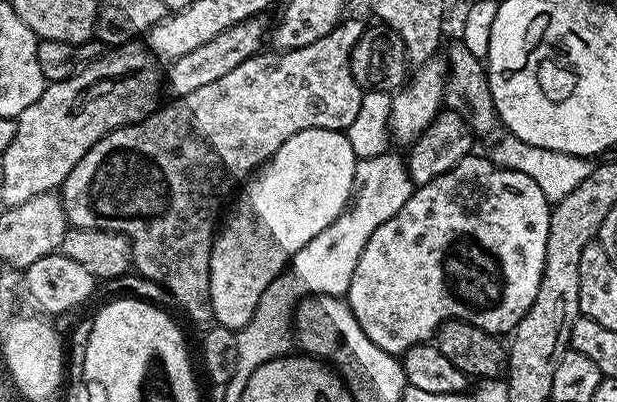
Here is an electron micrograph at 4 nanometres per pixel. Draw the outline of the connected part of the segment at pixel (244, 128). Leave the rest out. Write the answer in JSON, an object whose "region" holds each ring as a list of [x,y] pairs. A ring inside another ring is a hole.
{"region":[[[342,20],[323,39],[315,39],[315,43],[302,49],[262,51],[247,59],[247,63],[239,63],[235,71],[215,79],[215,83],[206,83],[191,91],[191,95],[170,100],[170,105],[162,104],[142,121],[125,125],[99,139],[99,143],[75,163],[59,190],[66,222],[75,229],[122,233],[133,248],[134,270],[162,285],[195,324],[200,327],[214,324],[209,264],[219,229],[217,216],[225,196],[232,194],[250,174],[273,157],[291,135],[308,129],[345,131],[359,112],[363,91],[359,83],[355,83],[355,75],[351,75],[349,56],[355,43],[365,34],[367,25],[349,20]]]}

